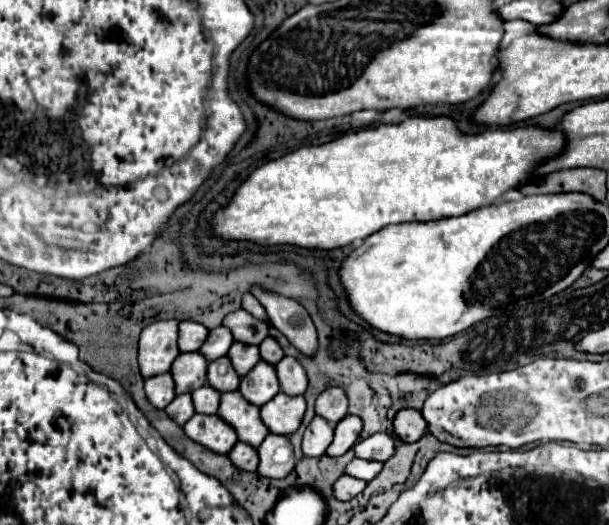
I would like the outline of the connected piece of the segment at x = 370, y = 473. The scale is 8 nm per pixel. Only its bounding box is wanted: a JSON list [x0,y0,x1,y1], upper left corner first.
[346,459,384,481]

